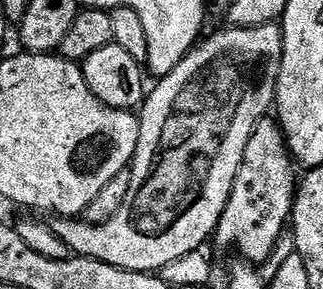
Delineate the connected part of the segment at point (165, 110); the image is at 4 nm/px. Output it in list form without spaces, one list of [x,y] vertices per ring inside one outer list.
[[[265,23],[259,27],[231,27],[227,26],[226,31],[218,31],[215,35],[207,34],[188,54],[172,69],[172,73],[161,76],[158,83],[145,96],[144,102],[138,115],[138,124],[140,125],[140,141],[138,142],[138,154],[136,156],[136,174],[130,180],[128,197],[124,205],[120,205],[120,213],[116,213],[108,221],[103,223],[87,223],[82,217],[54,217],[49,220],[49,226],[64,245],[75,256],[83,259],[95,259],[104,261],[113,267],[128,269],[129,271],[144,271],[147,273],[161,272],[163,267],[172,265],[172,261],[180,261],[180,257],[188,257],[188,253],[193,251],[202,251],[205,243],[211,242],[212,236],[218,230],[218,222],[228,205],[228,197],[232,193],[232,185],[236,181],[236,173],[246,156],[248,141],[256,129],[256,125],[261,119],[267,118],[271,114],[272,108],[276,103],[278,94],[278,74],[282,64],[282,50],[284,41],[282,40],[282,28],[278,23]]]

